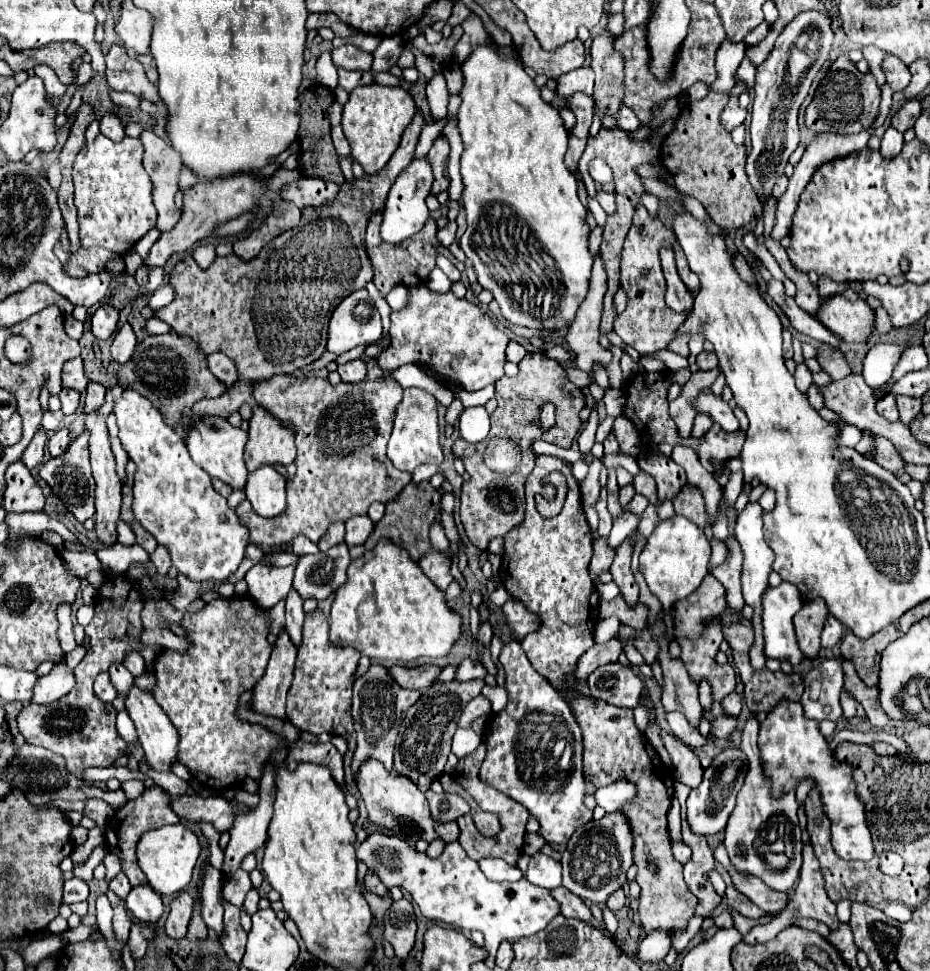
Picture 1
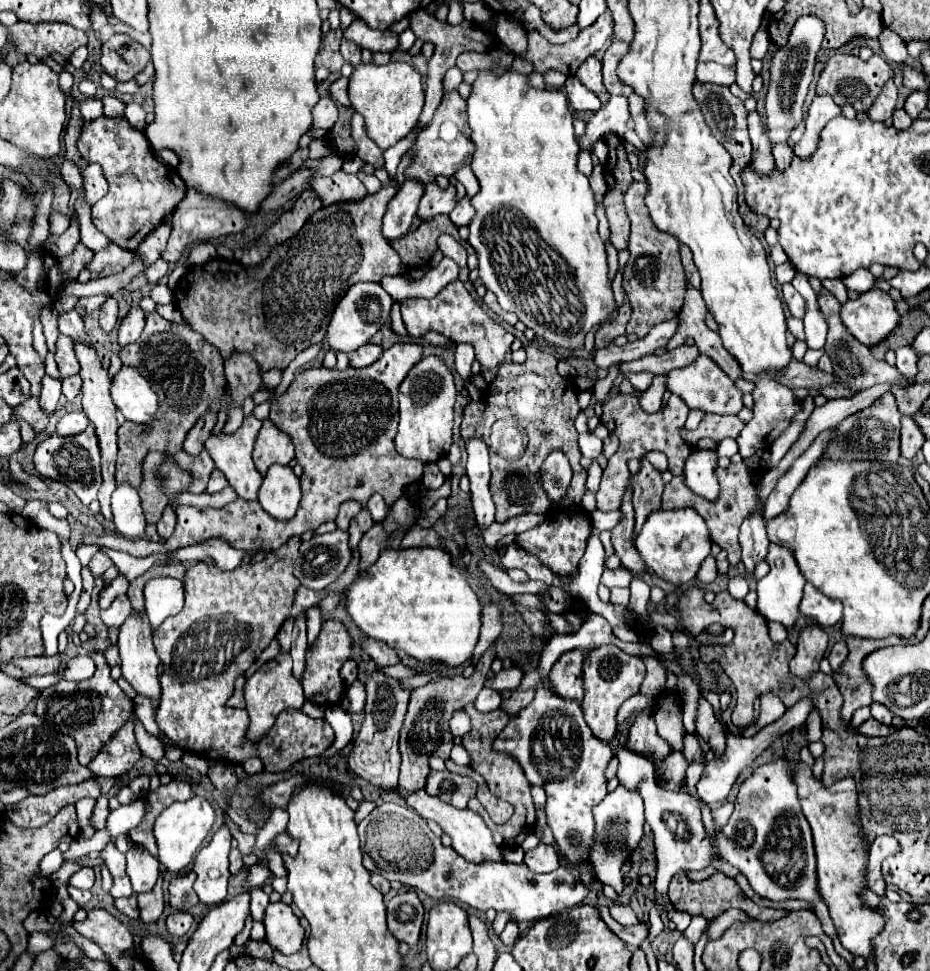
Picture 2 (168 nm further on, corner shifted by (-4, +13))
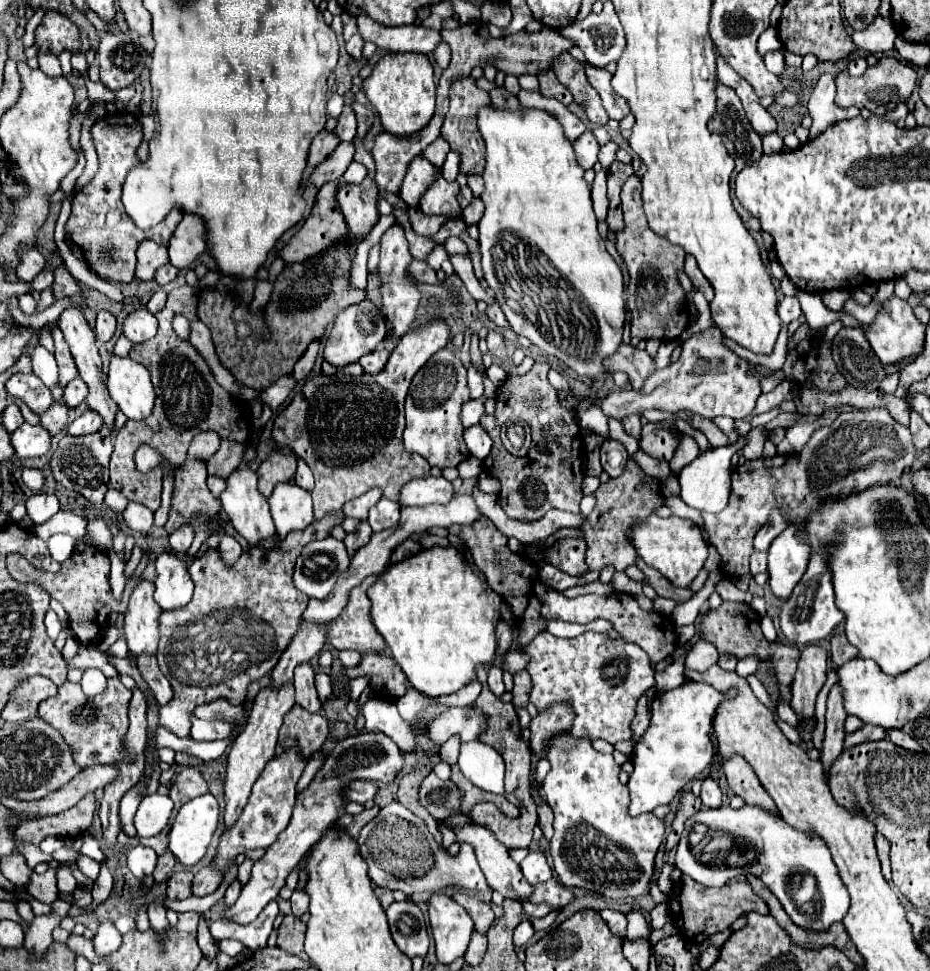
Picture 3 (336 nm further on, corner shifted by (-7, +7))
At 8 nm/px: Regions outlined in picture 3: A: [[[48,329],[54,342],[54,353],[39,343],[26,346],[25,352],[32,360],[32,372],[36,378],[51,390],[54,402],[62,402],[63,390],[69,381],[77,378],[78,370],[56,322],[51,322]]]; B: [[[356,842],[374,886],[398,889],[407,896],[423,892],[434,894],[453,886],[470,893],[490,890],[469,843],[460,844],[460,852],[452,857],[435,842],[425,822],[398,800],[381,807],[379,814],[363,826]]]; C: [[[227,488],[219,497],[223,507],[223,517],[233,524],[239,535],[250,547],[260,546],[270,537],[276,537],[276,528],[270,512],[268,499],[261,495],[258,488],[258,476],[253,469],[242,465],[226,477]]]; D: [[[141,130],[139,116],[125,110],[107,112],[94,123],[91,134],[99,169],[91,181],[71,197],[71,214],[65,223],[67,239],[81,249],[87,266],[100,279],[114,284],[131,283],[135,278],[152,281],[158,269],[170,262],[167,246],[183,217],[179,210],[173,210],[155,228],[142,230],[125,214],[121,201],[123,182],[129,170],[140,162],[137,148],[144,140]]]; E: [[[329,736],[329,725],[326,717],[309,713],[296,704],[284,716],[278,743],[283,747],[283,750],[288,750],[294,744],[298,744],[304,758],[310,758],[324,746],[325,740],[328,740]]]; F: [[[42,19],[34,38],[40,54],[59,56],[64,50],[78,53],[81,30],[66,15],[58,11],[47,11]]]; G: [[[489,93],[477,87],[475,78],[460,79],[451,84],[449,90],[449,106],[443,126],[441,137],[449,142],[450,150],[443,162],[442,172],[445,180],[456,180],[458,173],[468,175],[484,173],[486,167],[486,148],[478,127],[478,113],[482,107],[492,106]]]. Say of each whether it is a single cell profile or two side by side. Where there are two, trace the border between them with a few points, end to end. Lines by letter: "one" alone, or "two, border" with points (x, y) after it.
A: two, border (54, 353), (53, 356), (57, 366), (57, 381), (63, 388)
B: one
C: one
D: two, border (166, 248), (153, 240), (143, 240), (135, 251), (136, 277)
E: one
F: one
G: two, border (450, 150), (455, 149), (459, 153), (460, 171)

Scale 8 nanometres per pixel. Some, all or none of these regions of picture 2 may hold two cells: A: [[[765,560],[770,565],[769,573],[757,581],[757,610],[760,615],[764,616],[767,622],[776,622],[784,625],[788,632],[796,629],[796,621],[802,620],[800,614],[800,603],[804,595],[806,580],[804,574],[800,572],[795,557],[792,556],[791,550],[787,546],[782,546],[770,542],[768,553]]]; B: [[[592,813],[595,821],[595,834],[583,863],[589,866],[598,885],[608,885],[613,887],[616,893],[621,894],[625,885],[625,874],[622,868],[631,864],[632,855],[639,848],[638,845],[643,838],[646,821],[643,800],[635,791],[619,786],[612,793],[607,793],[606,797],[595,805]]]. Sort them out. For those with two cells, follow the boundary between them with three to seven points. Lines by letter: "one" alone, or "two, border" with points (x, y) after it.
A: one
B: one

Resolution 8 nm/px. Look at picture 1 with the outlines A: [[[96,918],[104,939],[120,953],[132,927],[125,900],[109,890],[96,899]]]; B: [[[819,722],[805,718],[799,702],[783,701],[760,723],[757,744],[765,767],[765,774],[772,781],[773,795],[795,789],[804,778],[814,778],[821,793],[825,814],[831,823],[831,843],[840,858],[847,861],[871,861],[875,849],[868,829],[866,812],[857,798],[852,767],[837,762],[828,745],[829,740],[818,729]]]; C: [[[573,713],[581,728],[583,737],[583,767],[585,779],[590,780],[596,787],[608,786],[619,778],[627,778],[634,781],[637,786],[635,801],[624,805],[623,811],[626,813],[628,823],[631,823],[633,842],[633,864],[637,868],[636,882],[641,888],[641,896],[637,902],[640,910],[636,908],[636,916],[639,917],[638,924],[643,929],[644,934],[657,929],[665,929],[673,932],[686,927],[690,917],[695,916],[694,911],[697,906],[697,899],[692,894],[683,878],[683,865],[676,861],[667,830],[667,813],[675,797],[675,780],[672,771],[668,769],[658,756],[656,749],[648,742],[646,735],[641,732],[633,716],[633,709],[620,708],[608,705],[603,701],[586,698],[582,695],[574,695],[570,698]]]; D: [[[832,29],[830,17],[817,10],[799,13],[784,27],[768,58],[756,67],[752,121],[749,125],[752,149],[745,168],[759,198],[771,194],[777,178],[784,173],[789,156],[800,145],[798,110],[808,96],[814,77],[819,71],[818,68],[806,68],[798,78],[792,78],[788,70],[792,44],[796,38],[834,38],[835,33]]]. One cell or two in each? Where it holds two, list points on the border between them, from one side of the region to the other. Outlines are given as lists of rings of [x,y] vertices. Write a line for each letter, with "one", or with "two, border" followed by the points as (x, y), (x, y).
A: two, border (105, 893), (113, 909), (112, 929), (116, 937), (113, 947)
B: one
C: one
D: one

